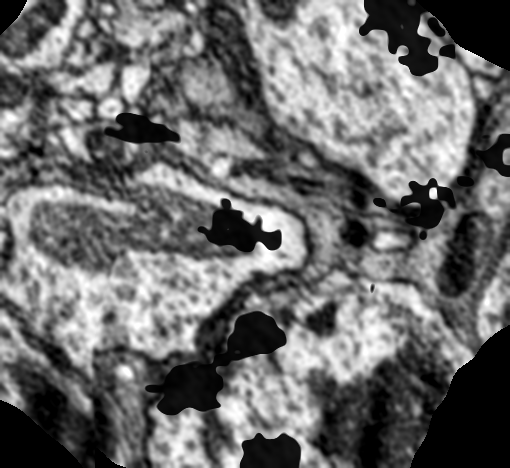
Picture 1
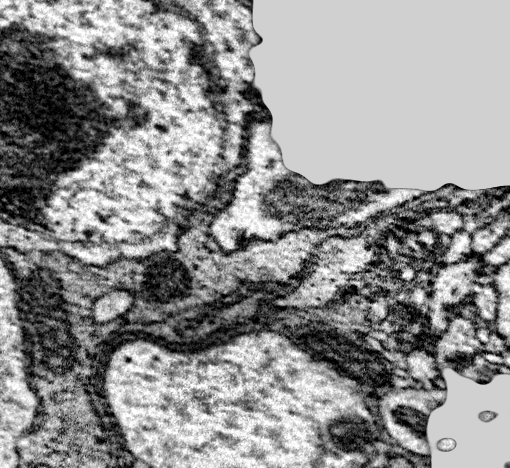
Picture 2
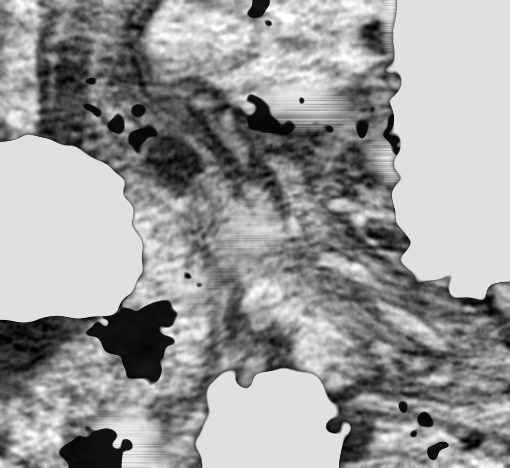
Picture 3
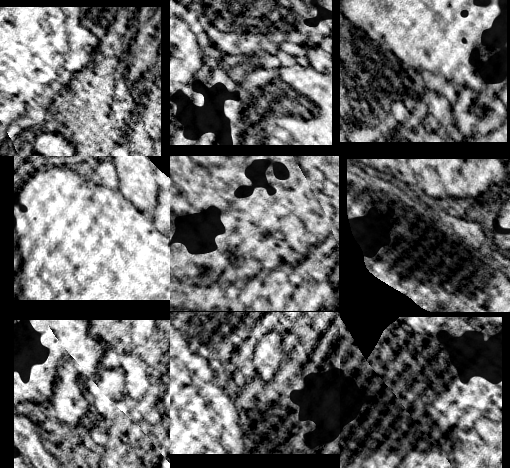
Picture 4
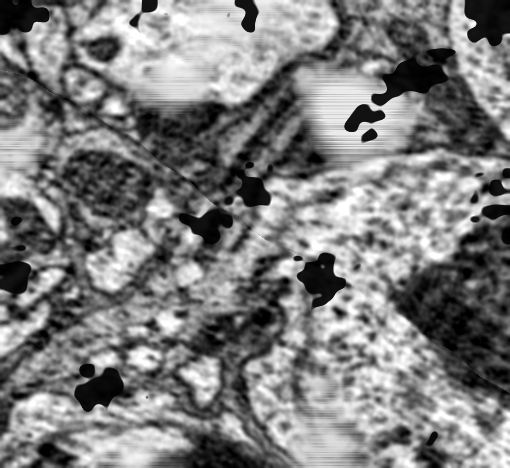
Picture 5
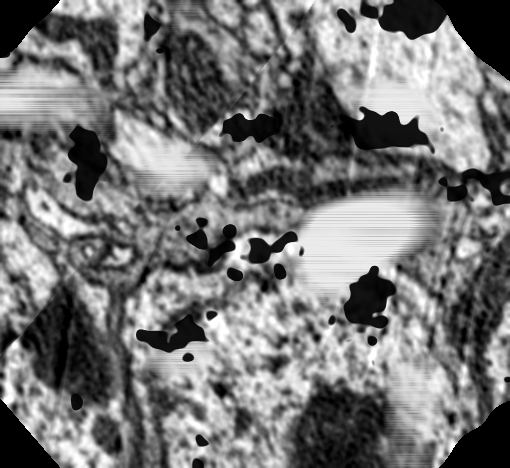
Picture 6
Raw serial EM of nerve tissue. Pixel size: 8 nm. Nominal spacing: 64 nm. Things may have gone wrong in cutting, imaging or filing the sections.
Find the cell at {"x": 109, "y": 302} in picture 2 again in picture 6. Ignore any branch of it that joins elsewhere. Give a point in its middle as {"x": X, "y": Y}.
{"x": 465, "y": 249}

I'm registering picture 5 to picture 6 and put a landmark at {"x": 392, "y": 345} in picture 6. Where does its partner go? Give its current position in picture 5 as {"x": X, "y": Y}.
{"x": 426, "y": 205}

